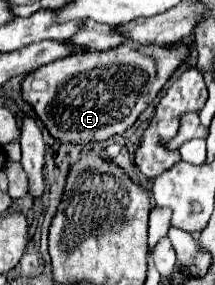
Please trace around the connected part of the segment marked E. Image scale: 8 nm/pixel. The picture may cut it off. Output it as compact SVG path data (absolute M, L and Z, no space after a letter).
M122 43L108 51L76 53L26 75L20 93L60 143L102 143L134 125L186 55L188 49L182 43L172 47Z

